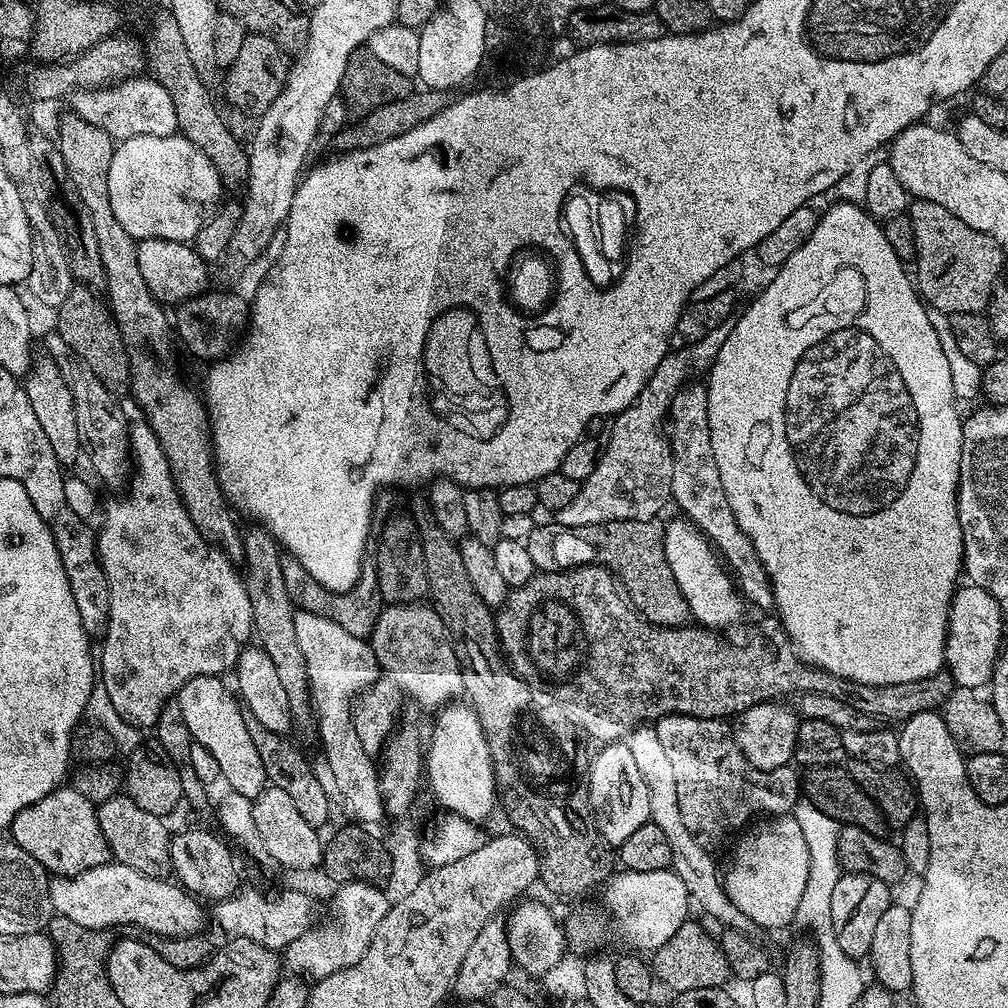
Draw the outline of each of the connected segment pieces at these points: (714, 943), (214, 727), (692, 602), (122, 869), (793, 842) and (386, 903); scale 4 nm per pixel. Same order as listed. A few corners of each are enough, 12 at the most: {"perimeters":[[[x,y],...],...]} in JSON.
{"perimeters":[[[689,918],[650,956],[673,993],[723,988],[719,939]],[[218,676],[190,678],[178,703],[223,783],[255,800],[268,775],[241,701]],[[687,519],[664,524],[666,562],[691,619],[738,623],[746,604]],[[109,862],[48,889],[78,926],[199,936],[206,908],[171,879]],[[795,815],[761,823],[723,869],[753,925],[796,919],[810,850]],[[341,884],[332,921],[283,949],[289,973],[326,978],[366,954],[390,899]]]}

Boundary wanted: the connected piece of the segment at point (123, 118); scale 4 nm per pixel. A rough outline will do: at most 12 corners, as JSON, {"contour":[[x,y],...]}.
{"contour":[[129,78],[72,93],[71,111],[119,142],[175,136],[170,94]]}

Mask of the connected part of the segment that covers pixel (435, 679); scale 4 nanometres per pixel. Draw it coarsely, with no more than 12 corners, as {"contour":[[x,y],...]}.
{"contour":[[427,603],[385,607],[370,643],[409,701],[439,710],[462,670]]}

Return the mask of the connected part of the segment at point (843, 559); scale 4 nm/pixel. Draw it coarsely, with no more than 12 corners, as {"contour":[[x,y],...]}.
{"contour":[[833,203],[706,373],[801,660],[945,667],[962,412]]}

